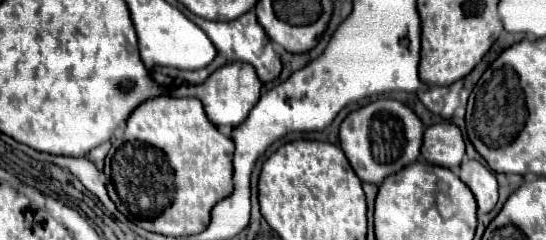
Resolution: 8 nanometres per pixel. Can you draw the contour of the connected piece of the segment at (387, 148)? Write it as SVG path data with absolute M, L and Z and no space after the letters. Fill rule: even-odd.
M377 99L345 117L339 129L339 141L357 177L379 187L385 177L419 159L423 145L423 123L407 105L395 99Z

